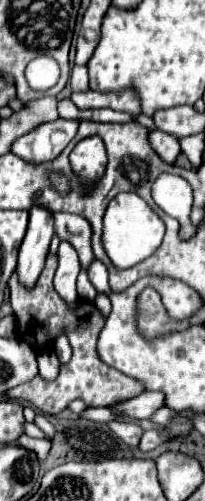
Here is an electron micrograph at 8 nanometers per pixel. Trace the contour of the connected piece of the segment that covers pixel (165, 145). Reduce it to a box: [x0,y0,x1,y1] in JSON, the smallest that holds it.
[149,131,181,163]

